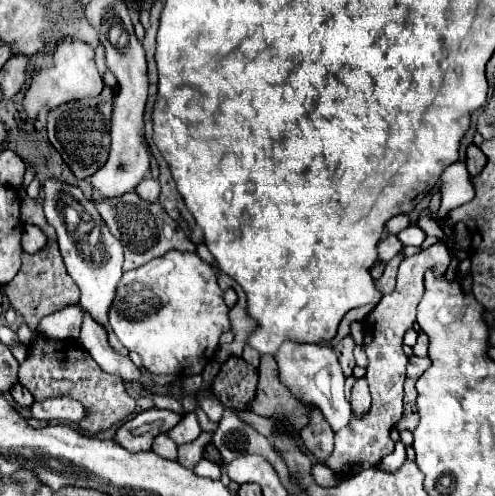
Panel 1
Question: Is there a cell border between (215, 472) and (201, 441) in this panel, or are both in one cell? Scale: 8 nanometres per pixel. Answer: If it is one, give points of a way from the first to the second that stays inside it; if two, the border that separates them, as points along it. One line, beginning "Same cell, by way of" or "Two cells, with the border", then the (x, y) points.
Two cells, with the border (193, 470), (197, 463), (199, 463), (199, 461), (203, 458)

